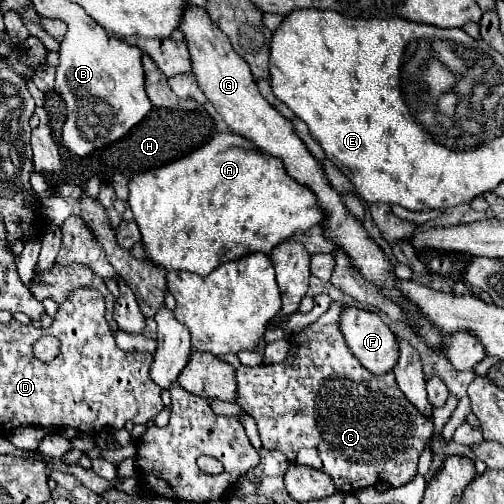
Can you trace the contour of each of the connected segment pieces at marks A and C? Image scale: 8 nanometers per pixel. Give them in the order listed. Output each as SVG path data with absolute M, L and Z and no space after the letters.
M215 133L207 145L191 155L135 175L129 181L129 191L129 205L139 225L147 259L165 271L191 271L201 277L209 275L221 263L241 259L253 251L269 253L297 229L305 231L321 225L325 219L315 195L291 179L277 157L251 149L249 141L237 133Z
M333 301L329 311L315 323L299 333L293 333L289 337L289 353L281 363L257 367L241 365L237 369L237 403L255 419L265 449L281 451L291 463L309 465L327 473L337 491L357 493L379 483L401 487L415 477L419 455L425 441L433 435L433 423L405 399L393 373L377 377L355 359L339 329L341 311L343 303Z

